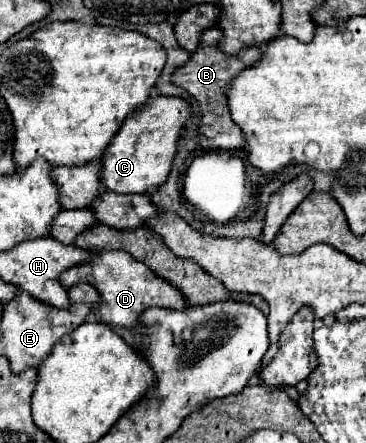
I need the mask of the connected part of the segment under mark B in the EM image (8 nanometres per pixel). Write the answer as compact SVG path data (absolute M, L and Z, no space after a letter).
M207 28L201 38L199 38L199 48L195 54L189 56L187 64L179 66L173 76L171 82L175 86L185 88L199 104L201 108L201 122L199 122L199 132L207 138L205 144L201 144L207 150L239 150L245 146L243 142L243 132L239 132L239 128L233 124L231 116L229 116L229 108L227 108L227 96L225 96L225 88L231 82L231 78L235 74L239 74L239 70L245 70L249 66L253 66L257 62L257 58L261 56L261 50L255 46L243 48L237 54L229 56L229 54L221 54L217 50L217 42L221 38L221 30L219 28Z

